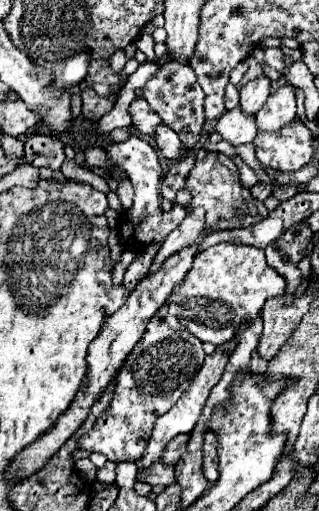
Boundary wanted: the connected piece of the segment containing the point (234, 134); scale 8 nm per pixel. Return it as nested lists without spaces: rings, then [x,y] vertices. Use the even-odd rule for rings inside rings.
[[[236,106],[230,112],[224,112],[218,118],[216,130],[222,134],[222,138],[234,146],[238,144],[248,144],[256,138],[258,128],[256,128],[256,116],[246,114],[240,106]]]

